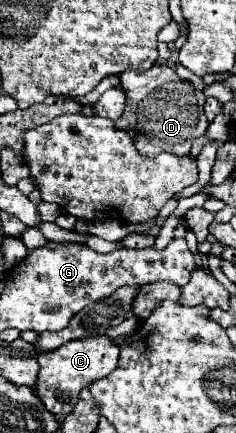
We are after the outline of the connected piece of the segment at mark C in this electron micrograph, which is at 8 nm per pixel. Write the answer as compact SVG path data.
M94 335L88 339L68 341L66 345L60 345L58 349L52 349L46 353L38 353L40 371L36 381L36 393L46 405L46 409L54 415L70 413L84 385L90 385L92 381L102 379L116 369L118 351L120 349L118 345L114 345L114 339L110 339L108 335Z

